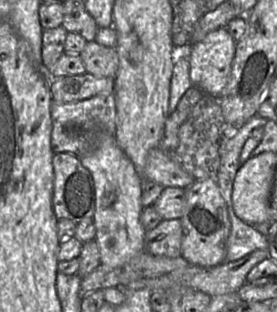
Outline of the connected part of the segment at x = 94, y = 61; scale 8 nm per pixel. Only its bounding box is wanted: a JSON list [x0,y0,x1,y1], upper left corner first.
[79,41,119,77]

